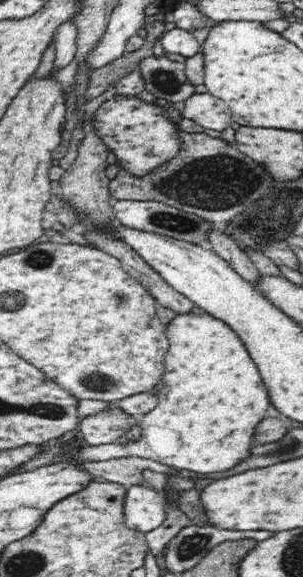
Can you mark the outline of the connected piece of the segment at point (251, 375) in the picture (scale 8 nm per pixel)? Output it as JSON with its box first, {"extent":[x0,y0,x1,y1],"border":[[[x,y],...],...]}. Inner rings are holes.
{"extent":[67,312,269,474],"border":[[[197,312],[177,314],[167,325],[167,337],[169,351],[165,355],[165,386],[156,395],[158,406],[141,417],[136,439],[125,444],[82,447],[67,457],[67,462],[104,462],[122,457],[139,457],[174,467],[177,471],[209,474],[225,473],[249,457],[255,427],[264,420],[265,412],[269,409],[269,396],[261,374],[243,342],[227,324],[207,312],[201,315]]]}

